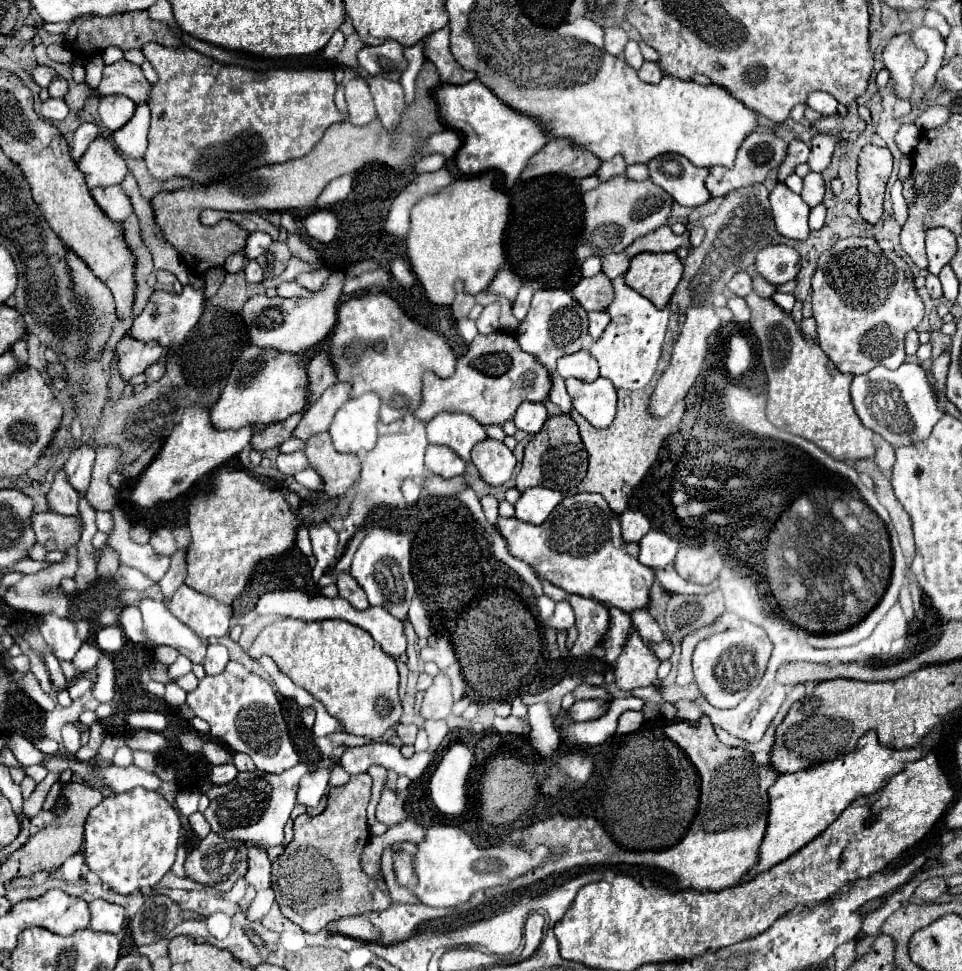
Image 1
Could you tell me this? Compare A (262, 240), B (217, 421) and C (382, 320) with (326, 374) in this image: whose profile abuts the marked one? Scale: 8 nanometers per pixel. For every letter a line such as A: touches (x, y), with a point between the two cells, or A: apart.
A: apart
B: touches (307, 386)
C: touches (331, 365)

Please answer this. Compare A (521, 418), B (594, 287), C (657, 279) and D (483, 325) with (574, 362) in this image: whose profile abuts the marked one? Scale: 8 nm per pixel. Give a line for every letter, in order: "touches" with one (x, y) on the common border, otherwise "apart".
A: apart
B: apart
C: apart
D: apart

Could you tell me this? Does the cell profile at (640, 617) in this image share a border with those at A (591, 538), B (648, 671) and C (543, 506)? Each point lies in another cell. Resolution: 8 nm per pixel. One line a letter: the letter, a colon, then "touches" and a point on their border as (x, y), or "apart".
A: touches (638, 608)
B: touches (640, 636)
C: apart

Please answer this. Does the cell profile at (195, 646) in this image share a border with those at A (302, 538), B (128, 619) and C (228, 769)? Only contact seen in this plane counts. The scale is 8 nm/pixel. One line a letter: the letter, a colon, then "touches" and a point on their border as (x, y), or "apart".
A: apart
B: touches (143, 625)
C: apart

